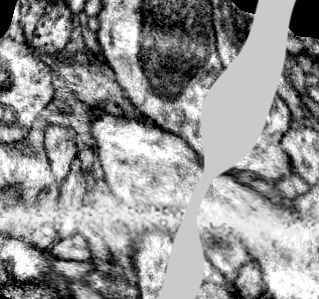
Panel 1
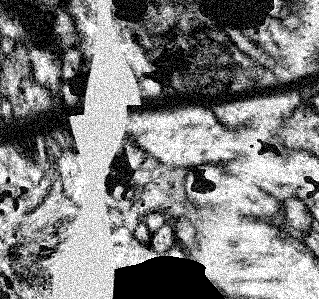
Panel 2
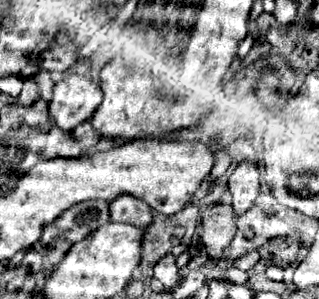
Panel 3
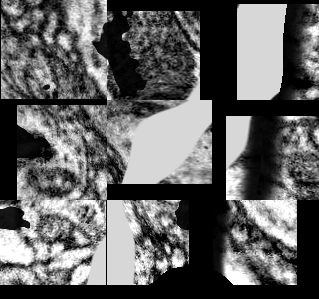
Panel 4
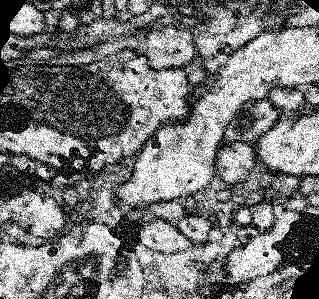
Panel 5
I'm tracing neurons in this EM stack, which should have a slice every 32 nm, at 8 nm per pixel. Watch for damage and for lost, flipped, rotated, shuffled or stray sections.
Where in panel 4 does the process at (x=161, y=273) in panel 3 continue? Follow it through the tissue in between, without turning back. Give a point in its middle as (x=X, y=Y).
(x=177, y=260)

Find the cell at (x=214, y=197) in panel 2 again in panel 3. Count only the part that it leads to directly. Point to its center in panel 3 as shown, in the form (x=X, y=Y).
(x=128, y=210)

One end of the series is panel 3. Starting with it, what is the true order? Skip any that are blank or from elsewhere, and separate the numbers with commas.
3, 4, 1, 5, 2

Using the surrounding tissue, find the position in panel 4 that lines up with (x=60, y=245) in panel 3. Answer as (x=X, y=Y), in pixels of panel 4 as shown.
(x=237, y=232)

